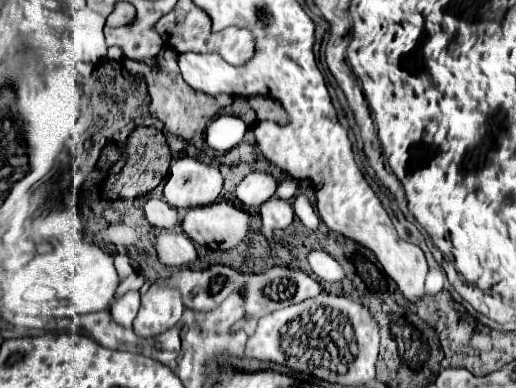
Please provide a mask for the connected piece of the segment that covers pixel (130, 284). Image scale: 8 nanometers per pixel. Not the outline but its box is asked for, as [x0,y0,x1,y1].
[116,272,144,298]

